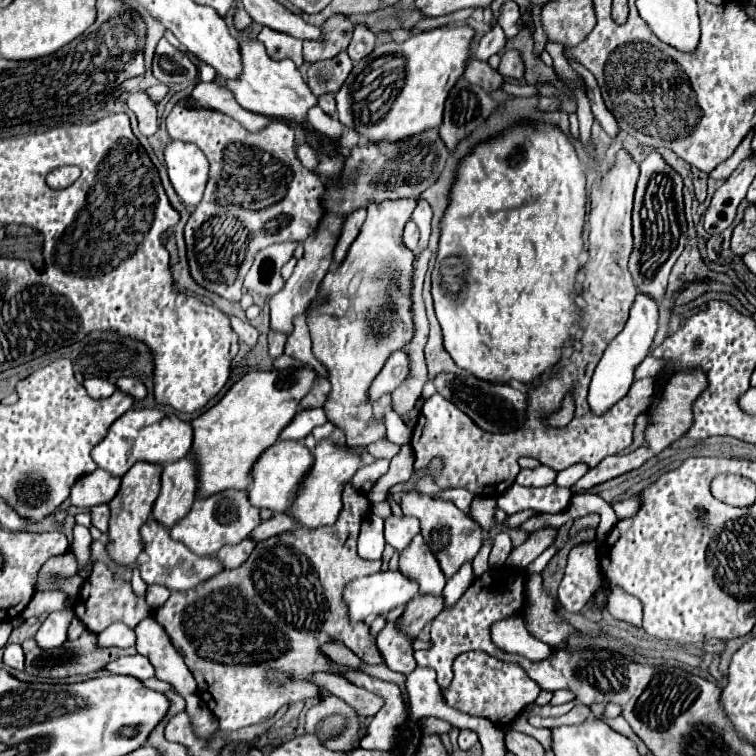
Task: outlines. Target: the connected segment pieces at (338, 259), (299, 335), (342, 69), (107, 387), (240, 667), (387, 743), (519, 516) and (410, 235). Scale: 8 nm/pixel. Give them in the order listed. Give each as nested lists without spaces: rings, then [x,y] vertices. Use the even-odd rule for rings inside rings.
[[[359,208],[359,210],[351,212],[351,214],[345,218],[343,230],[341,230],[341,234],[339,234],[339,238],[337,238],[337,244],[335,244],[335,250],[333,250],[333,268],[337,268],[337,266],[343,262],[345,254],[347,254],[351,242],[355,240],[355,236],[359,234],[363,222],[365,222],[365,208]]]
[[[297,316],[295,318],[295,330],[293,334],[287,338],[287,344],[285,344],[285,354],[295,358],[295,360],[301,360],[303,364],[311,364],[319,374],[323,374],[323,377],[329,378],[325,368],[315,360],[313,352],[311,352],[311,338],[309,338],[309,328],[307,328],[307,322],[305,322],[305,316]]]
[[[341,52],[339,56],[323,62],[311,64],[307,72],[309,88],[319,96],[325,92],[337,92],[343,86],[343,80],[351,72],[351,58],[347,52]]]
[[[89,378],[83,382],[87,394],[93,399],[103,399],[107,396],[111,396],[115,392],[115,386],[107,380],[101,380],[101,378]]]
[[[349,482],[343,490],[343,510],[333,526],[321,526],[315,530],[305,530],[301,526],[295,526],[293,530],[287,530],[265,542],[259,542],[243,566],[235,570],[223,570],[221,574],[217,574],[215,578],[203,582],[193,590],[171,592],[169,600],[157,610],[151,610],[145,604],[145,598],[135,596],[129,582],[115,578],[103,562],[95,562],[91,576],[85,580],[81,594],[75,600],[75,616],[91,632],[99,634],[103,628],[111,626],[113,622],[123,622],[129,628],[135,628],[151,612],[153,618],[171,636],[173,644],[183,650],[185,664],[189,666],[191,674],[197,680],[197,694],[207,704],[207,708],[215,712],[219,728],[231,732],[243,726],[263,724],[271,720],[277,714],[277,710],[285,704],[305,698],[315,698],[315,696],[329,696],[327,690],[307,682],[307,676],[311,672],[331,670],[319,650],[323,642],[339,640],[347,648],[351,648],[363,662],[367,664],[381,662],[381,654],[369,636],[369,622],[351,626],[347,622],[347,606],[341,598],[341,592],[349,580],[365,574],[375,574],[381,570],[381,560],[363,560],[357,554],[357,538],[359,538],[361,522],[367,518],[369,512],[371,512],[369,498]],[[267,668],[279,668],[291,672],[295,680],[291,680],[289,686],[269,686],[263,678]]]
[[[349,672],[345,676],[353,684],[363,686],[369,692],[381,696],[385,702],[375,718],[371,720],[371,724],[367,726],[367,734],[361,738],[361,746],[371,748],[371,750],[391,750],[393,748],[393,730],[397,730],[397,726],[401,726],[405,722],[405,706],[403,706],[399,688],[391,682],[385,682],[385,680],[379,680],[373,676],[365,676],[365,674]]]
[[[525,510],[525,512],[517,512],[517,514],[513,514],[513,516],[507,516],[507,520],[503,522],[503,524],[507,524],[509,528],[519,528],[529,516],[533,516],[535,512],[533,510]]]
[[[409,220],[407,222],[407,226],[405,226],[405,234],[403,234],[403,242],[405,242],[405,246],[409,248],[409,250],[417,250],[417,244],[419,244],[419,228],[415,226],[415,222],[413,220]]]

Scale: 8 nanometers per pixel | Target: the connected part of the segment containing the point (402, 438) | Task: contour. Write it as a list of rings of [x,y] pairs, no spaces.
[[[393,410],[387,412],[387,432],[389,432],[389,440],[399,446],[407,444],[411,440],[411,432],[407,430],[407,426],[399,418],[399,414],[395,414]]]

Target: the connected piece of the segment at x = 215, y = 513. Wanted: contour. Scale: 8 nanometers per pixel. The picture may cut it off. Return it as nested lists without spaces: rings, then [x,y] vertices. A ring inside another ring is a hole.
[[[225,490],[205,500],[195,500],[191,512],[171,528],[171,538],[183,542],[191,552],[199,556],[217,556],[217,552],[223,546],[235,546],[241,540],[245,540],[251,534],[251,530],[259,526],[259,522],[259,508],[251,506],[245,492]]]

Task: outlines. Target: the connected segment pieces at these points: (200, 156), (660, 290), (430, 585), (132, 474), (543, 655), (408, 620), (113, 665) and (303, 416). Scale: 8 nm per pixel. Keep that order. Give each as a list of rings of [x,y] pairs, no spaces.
[[[173,140],[165,148],[165,164],[175,192],[179,194],[187,210],[193,212],[201,202],[207,184],[209,162],[205,154],[195,144]]]
[[[659,152],[647,154],[641,162],[641,176],[635,190],[633,206],[633,254],[629,270],[639,292],[661,300],[667,288],[667,278],[687,242],[687,220],[683,210],[683,178],[665,162]]]
[[[415,536],[409,548],[401,552],[399,570],[403,576],[413,578],[413,582],[417,582],[419,594],[441,594],[447,584],[439,562],[435,560],[421,536]]]
[[[139,462],[121,478],[121,488],[115,494],[115,498],[109,502],[111,520],[109,520],[109,530],[107,530],[107,536],[109,536],[107,554],[117,566],[133,564],[137,560],[137,556],[141,554],[141,550],[143,550],[139,528],[151,516],[153,502],[159,494],[159,478],[161,478],[161,466],[159,464]]]
[[[507,616],[503,620],[497,620],[491,626],[491,640],[497,648],[509,652],[509,654],[519,654],[525,656],[533,662],[547,660],[553,654],[553,646],[537,640],[535,636],[529,634],[525,628],[523,618],[517,616]]]
[[[417,596],[407,604],[403,616],[399,618],[399,630],[409,638],[417,638],[423,626],[431,622],[441,610],[443,610],[441,596]]]
[[[141,654],[123,656],[115,662],[109,662],[107,670],[111,674],[125,674],[125,676],[133,676],[133,678],[139,678],[139,680],[147,680],[147,678],[155,676],[155,668]]]
[[[309,408],[309,410],[301,410],[297,412],[297,416],[293,418],[293,422],[289,422],[283,432],[279,434],[279,440],[303,440],[315,426],[325,424],[325,412],[323,408]]]

